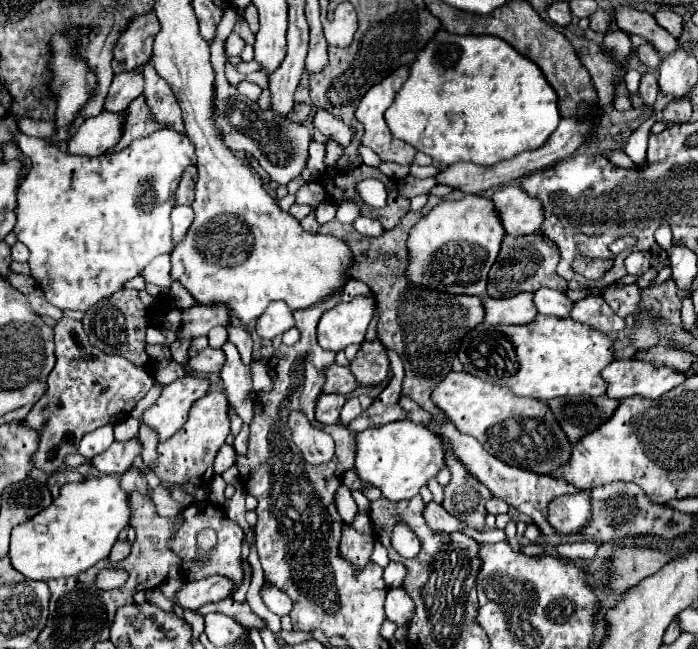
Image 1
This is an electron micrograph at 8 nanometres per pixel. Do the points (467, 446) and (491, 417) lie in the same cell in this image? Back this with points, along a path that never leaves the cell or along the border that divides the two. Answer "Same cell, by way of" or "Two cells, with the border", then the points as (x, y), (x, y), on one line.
Two cells, with the border (450, 422), (462, 434), (473, 436), (490, 454), (495, 455), (502, 462), (516, 468), (532, 471), (534, 474), (547, 475)

